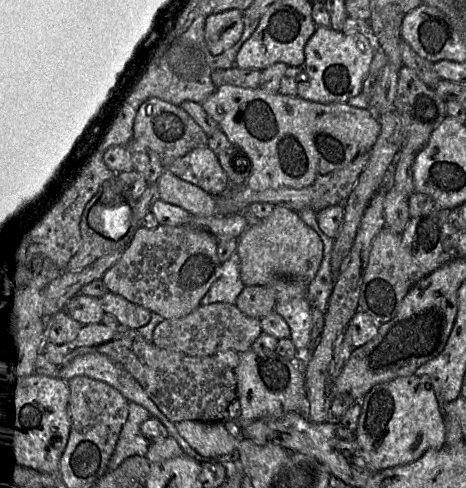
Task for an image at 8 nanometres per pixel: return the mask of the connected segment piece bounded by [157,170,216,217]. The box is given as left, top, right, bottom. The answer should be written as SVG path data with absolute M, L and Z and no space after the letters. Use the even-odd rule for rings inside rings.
M163 171L157 181L159 199L176 205L192 217L207 217L216 214L216 198L169 171Z

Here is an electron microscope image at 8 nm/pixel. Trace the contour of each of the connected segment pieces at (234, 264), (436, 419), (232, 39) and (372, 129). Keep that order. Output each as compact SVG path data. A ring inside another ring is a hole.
M235 251L226 261L221 263L220 274L202 297L201 305L215 302L234 304L244 286L240 278L239 256Z
M416 374L403 376L375 385L360 401L361 413L355 429L358 455L363 466L372 472L406 465L418 460L430 449L440 449L445 444L445 420L432 382Z
M237 9L209 15L205 20L205 41L210 53L217 56L235 45L244 30L243 13Z
M222 85L201 105L229 141L248 157L251 168L246 187L254 191L283 187L301 189L312 185L319 176L340 169L360 153L371 150L381 127L378 114L369 108L353 107L347 103L312 102L279 92L269 93L259 87Z

